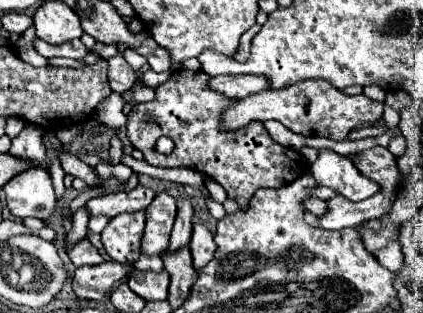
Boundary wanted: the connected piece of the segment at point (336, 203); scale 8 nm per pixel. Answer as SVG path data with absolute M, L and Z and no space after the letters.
M377 192L375 196L371 196L367 200L349 202L347 198L343 198L339 194L327 202L329 212L323 218L319 218L319 224L321 224L321 228L327 228L327 230L341 230L347 226L359 226L365 220L383 216L393 206L395 198L397 198L397 194Z

